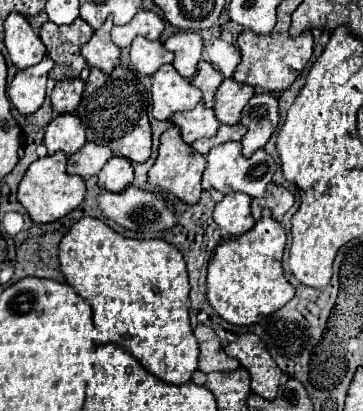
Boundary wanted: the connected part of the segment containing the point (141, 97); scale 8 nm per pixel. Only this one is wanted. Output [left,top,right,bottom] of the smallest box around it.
[76,65,152,163]

